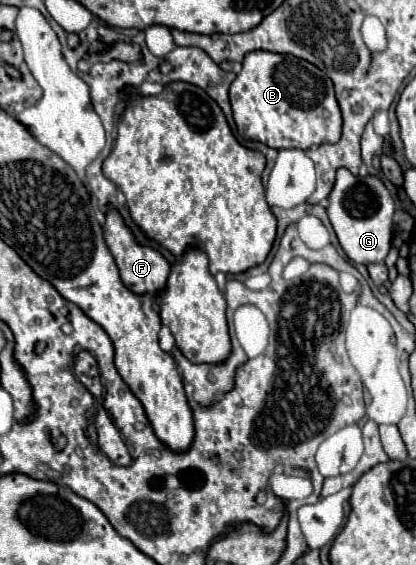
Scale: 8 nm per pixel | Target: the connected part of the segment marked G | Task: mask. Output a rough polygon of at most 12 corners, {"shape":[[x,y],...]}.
{"shape":[[345,168],[327,216],[349,260],[391,250],[395,202],[377,176]]}

